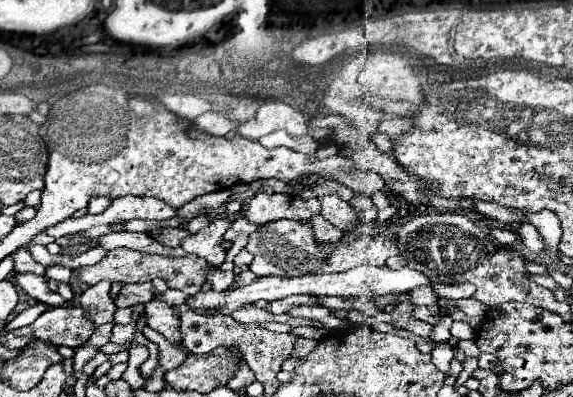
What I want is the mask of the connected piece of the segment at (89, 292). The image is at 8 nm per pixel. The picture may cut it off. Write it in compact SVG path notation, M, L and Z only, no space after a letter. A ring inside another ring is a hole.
M106 281L88 287L82 297L80 297L80 305L86 309L86 315L96 323L110 323L114 321L114 313L116 313L116 305L110 299L110 285L106 285Z

